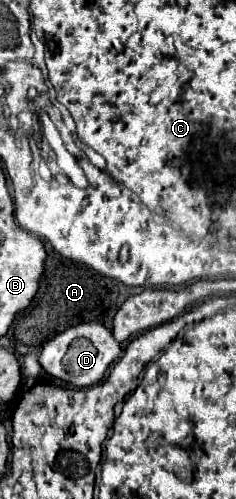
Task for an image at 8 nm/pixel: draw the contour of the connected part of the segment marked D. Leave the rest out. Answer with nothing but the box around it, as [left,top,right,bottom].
[38,321,120,389]

